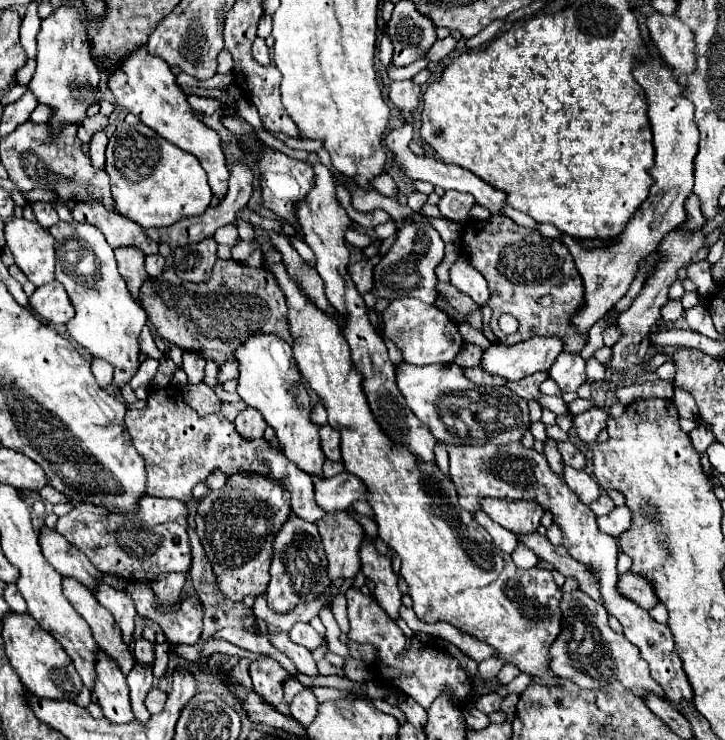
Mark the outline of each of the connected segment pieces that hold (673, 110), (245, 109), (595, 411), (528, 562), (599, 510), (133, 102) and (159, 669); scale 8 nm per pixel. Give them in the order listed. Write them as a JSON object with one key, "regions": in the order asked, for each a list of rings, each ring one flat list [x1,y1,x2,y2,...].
{"regions":[[[648,51,650,61,636,61,632,75,640,83,648,99,648,117,654,133,654,149,656,163,650,169,650,175,656,183,650,189,650,197,640,205,632,221,620,233,616,245,600,247,600,249,582,249,574,237,562,233,564,245,568,245,576,269,584,281,584,309,576,317,572,317,572,327,576,333,588,335,590,327,600,321,628,291,630,283,636,277,636,267,642,259,656,251,664,235,676,229,684,219,684,201,692,193,694,185,694,157,698,149,698,129,694,123,694,105,684,97,684,87,678,83,672,69,660,61,660,55]],[[246,98,240,99,236,105,236,114,256,129,264,129,257,108]],[[592,407,580,415,572,415,572,423,576,425,578,437,584,443,596,441,598,433,602,429,606,429,606,419,608,419,608,413,606,413,606,409,600,409,600,407]],[[518,547,518,551,514,551,512,553,512,561,514,561,514,557,516,557,516,561,518,561,518,565,524,565,522,569,526,569,526,567,532,567,532,565,536,565,536,555,528,549,528,547]],[[602,493,596,501,592,501,590,509,592,509,596,515,606,515,606,513,610,513,610,511,614,509,614,503,612,503,612,499,610,499,606,493]],[[146,47,138,49,138,53,128,57,124,61,124,65,118,67,110,75,108,87,114,93,118,105,122,105,130,113,138,115,144,125,152,127,158,135,162,135,172,145,180,147,182,151,192,153,200,161,204,171,208,173,208,181,210,181,214,197,218,197,218,199,224,197,224,193,228,189,228,175,230,173,226,167,224,151,220,147,220,137,214,129,206,127,200,119,194,117,194,109,184,99,184,93,178,87,176,77,172,75,170,67,164,65,164,61,158,61,158,57,152,57,146,51]],[[156,645,156,661,154,661,154,675,164,677,166,675,166,665,168,665,168,645]]]}

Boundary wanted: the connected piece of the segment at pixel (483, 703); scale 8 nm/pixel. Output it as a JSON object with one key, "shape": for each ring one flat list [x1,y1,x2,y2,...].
{"shape":[[495,692,488,693,480,697,480,700,476,703,476,709,482,711,482,713,486,713,486,715,490,715,490,713,498,711,498,705,500,705,502,701,504,701,502,695,498,695]]}

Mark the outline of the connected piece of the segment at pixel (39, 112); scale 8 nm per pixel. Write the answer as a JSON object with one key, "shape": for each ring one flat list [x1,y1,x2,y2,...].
{"shape":[[38,105,36,111,32,113,30,121,34,121,34,123,46,123,46,121,50,121,50,117,52,117,52,109,48,105]]}

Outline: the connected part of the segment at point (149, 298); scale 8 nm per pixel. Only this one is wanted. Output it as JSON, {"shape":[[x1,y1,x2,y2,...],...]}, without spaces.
{"shape":[[232,259,228,261,216,261,212,275,206,283,188,283,182,281,172,267,164,269,164,273,160,277,148,279,138,295,138,301,142,305,142,309,146,311,150,323,154,325,154,329,158,331,158,335,162,339,166,339,168,343,174,343,182,349,194,349,194,351,202,351,206,359,214,359,218,365,222,365,224,361,232,359,232,351,244,343,244,339,248,335,256,335,256,333,274,333,280,335,284,341,292,343,292,335,288,333,288,323,286,323,286,299,284,293,280,291,280,287,276,285,274,277,262,269,262,267,244,267]]}

